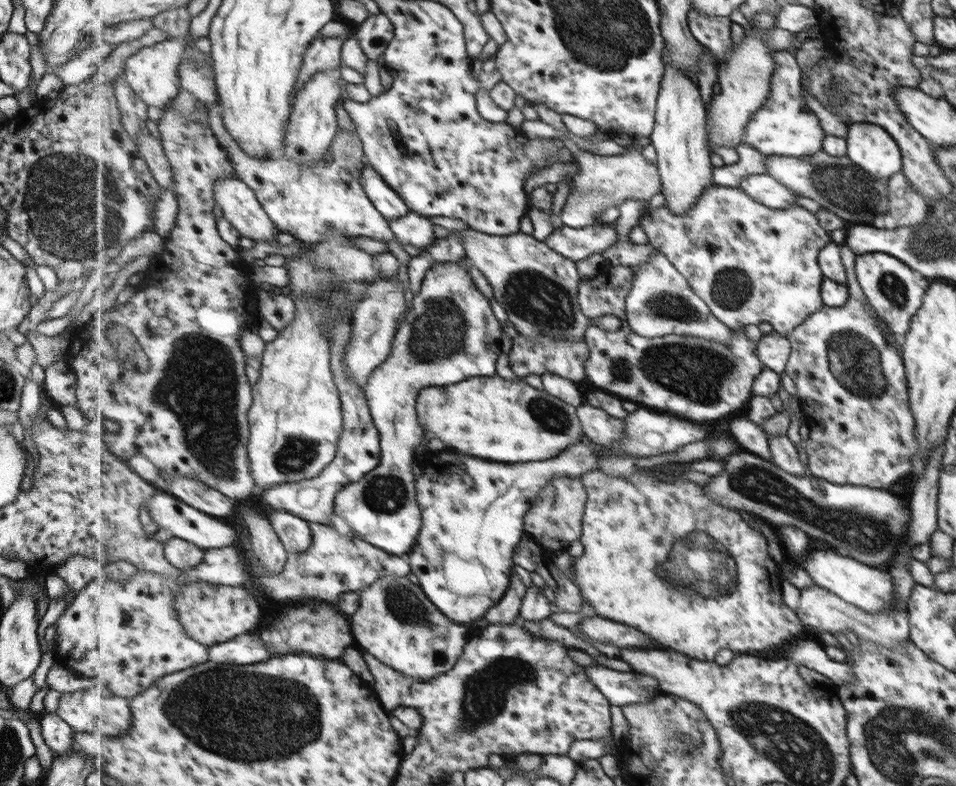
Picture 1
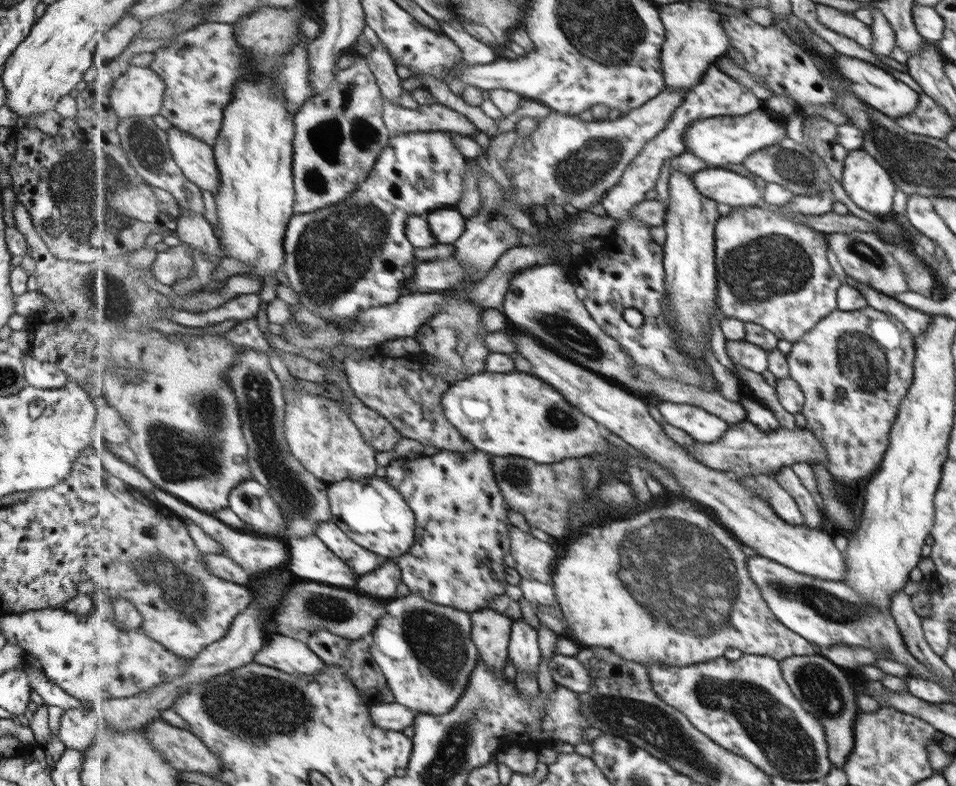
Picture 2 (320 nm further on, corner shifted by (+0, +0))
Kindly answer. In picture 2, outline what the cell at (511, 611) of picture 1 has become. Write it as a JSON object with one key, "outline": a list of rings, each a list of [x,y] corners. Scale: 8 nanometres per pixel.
{"outline":[[[481,609],[471,613],[473,643],[479,651],[479,659],[495,672],[502,672],[510,658],[509,647],[512,638],[514,619],[495,610]]]}

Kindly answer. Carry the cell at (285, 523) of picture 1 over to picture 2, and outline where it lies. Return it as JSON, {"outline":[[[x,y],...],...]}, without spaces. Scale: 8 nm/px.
{"outline":[[[318,534],[303,538],[289,535],[285,542],[290,550],[287,565],[297,581],[315,581],[349,589],[353,589],[358,583],[360,574],[337,556]]]}

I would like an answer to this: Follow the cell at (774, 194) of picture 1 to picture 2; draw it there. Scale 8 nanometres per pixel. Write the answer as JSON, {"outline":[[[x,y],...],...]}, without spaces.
{"outline":[[[708,167],[694,173],[694,183],[705,196],[718,203],[734,207],[758,206],[762,203],[762,193],[754,179],[741,176],[741,173]]]}

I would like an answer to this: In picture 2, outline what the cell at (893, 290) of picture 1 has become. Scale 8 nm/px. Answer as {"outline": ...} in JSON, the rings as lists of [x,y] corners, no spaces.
{"outline":[[[852,230],[848,233],[830,232],[826,236],[826,245],[835,254],[835,258],[837,258],[837,262],[843,268],[846,276],[850,276],[884,295],[889,295],[891,298],[894,298],[894,294],[897,294],[897,292],[907,291],[906,281],[902,275],[902,267],[889,254],[889,250],[893,249],[895,245],[889,242],[883,244],[879,240],[879,235],[875,232],[866,233],[858,230]]]}

